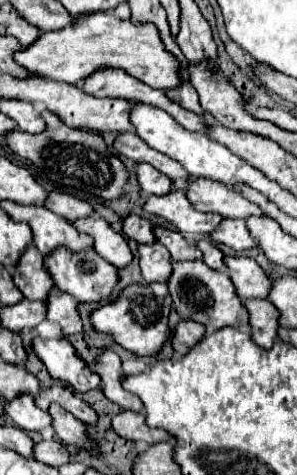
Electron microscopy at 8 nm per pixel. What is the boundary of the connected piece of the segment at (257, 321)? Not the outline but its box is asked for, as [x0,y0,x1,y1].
[244,299,278,349]

